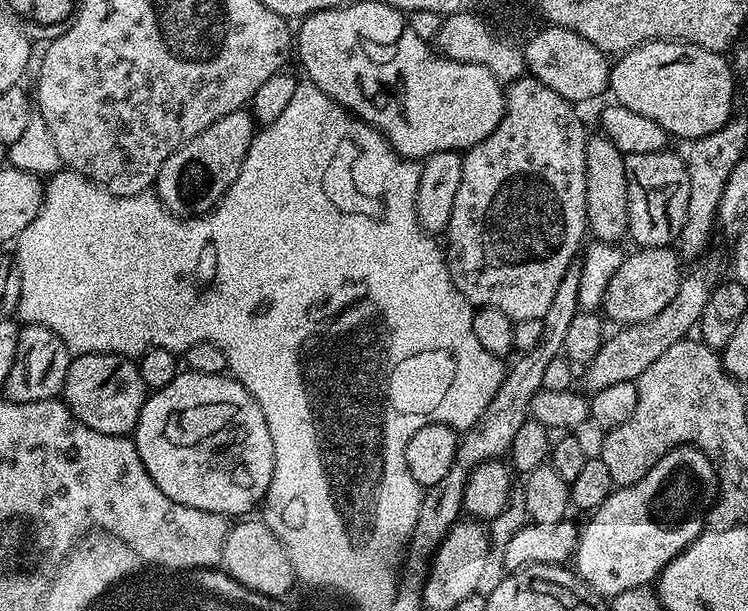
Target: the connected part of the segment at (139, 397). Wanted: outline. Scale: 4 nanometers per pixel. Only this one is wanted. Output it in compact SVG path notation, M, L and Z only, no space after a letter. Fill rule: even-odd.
M114 352L76 356L66 370L62 399L78 422L90 426L90 430L98 430L98 434L128 436L135 433L146 399L140 365L135 359Z

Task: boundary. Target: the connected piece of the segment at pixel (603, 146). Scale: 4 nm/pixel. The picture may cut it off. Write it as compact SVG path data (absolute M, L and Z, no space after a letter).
M592 134L586 146L586 214L588 232L593 241L602 244L621 243L628 231L628 179L624 153L603 134Z

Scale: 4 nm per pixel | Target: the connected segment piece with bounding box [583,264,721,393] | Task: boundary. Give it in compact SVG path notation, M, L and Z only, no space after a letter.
M704 264L701 268L696 268L692 273L685 275L680 281L680 293L666 306L666 310L661 310L652 320L638 322L627 326L620 326L615 329L616 333L609 335L604 344L598 350L592 361L583 369L584 384L588 387L589 393L598 390L606 390L606 386L614 386L617 382L636 381L661 354L666 354L674 342L685 339L688 332L697 327L702 318L702 310L706 310L706 302L710 298L712 289L716 287L721 279L720 272L712 264Z

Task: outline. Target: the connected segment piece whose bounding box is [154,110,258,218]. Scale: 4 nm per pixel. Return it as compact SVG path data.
M251 111L231 112L174 150L174 154L162 162L162 170L158 170L154 185L156 197L164 203L164 209L181 218L207 216L226 190L230 190L234 178L238 178L238 170L242 170L242 162L257 131L258 125L252 119Z

